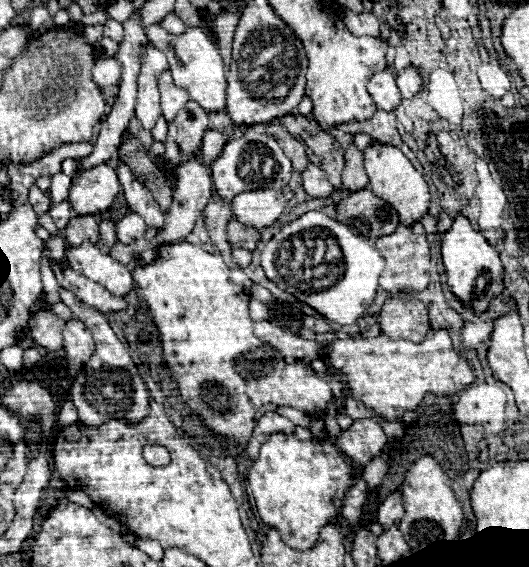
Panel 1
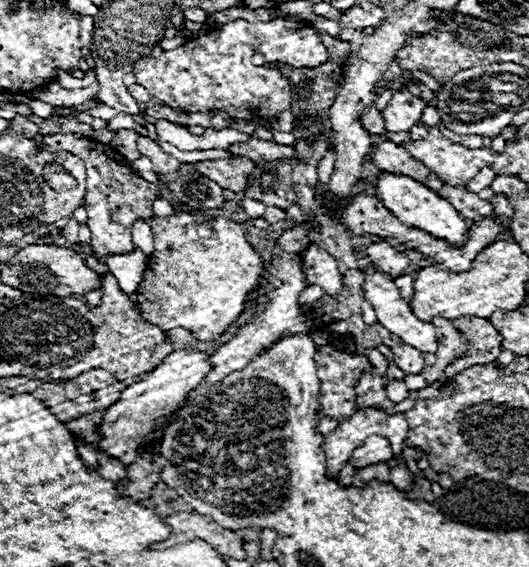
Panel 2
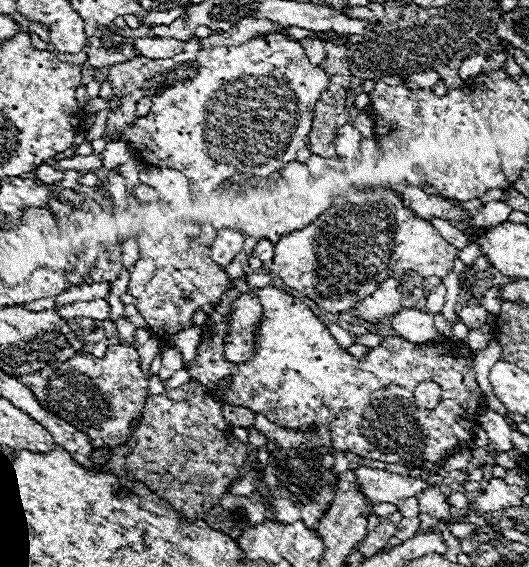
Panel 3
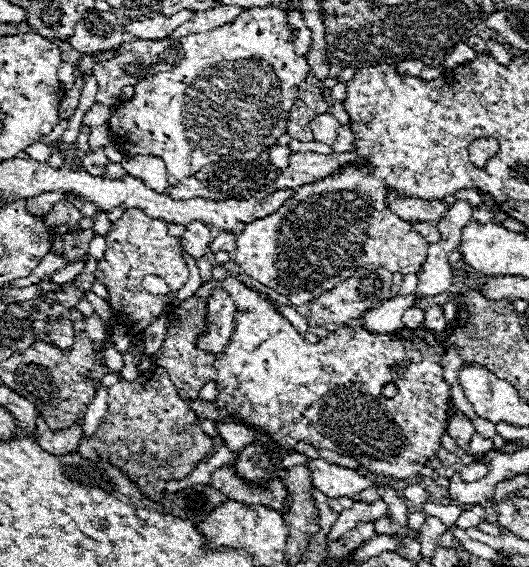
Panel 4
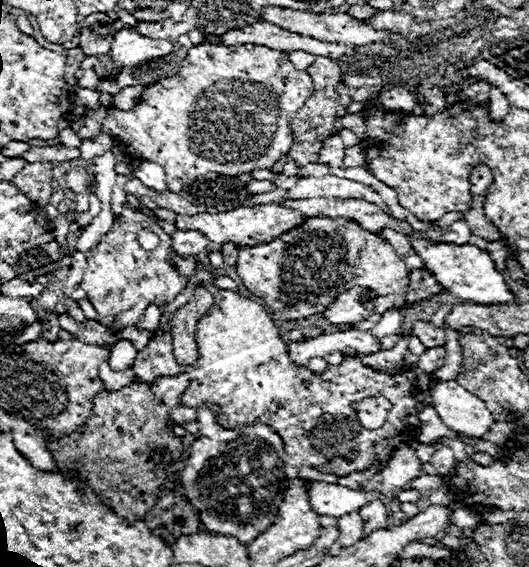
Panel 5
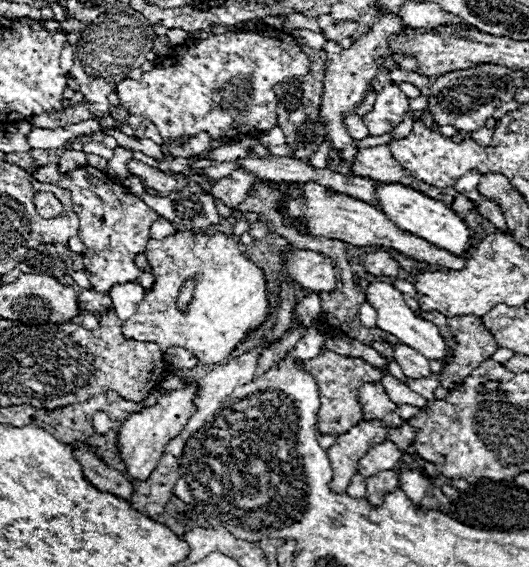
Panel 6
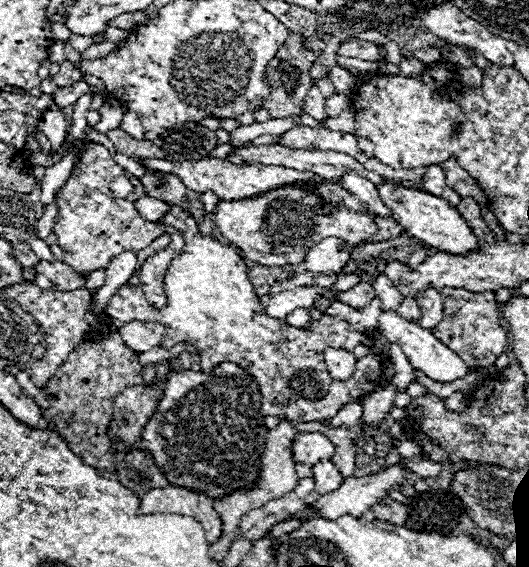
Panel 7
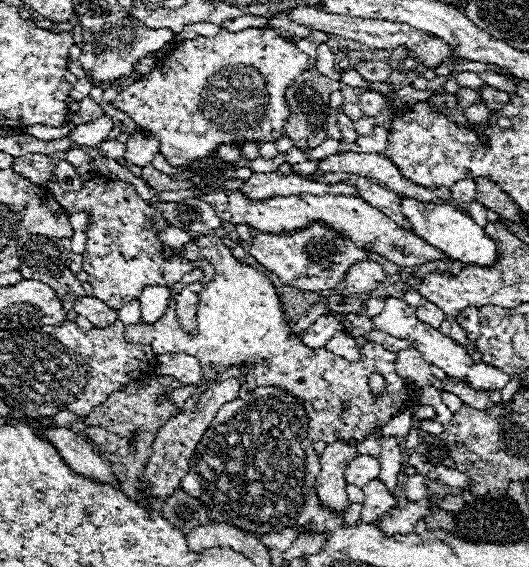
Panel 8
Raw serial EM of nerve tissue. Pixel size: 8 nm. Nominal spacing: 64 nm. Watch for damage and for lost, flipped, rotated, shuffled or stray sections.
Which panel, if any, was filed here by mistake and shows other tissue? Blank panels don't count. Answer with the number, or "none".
1

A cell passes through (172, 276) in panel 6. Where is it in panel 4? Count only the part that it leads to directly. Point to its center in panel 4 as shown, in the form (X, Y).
(329, 393)

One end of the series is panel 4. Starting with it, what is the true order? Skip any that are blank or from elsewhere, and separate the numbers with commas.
4, 3, 5, 7, 8, 6, 2

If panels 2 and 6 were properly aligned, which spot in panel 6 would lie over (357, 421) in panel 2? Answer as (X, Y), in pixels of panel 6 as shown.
(365, 426)

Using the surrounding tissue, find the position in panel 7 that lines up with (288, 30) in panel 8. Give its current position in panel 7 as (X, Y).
(268, 2)

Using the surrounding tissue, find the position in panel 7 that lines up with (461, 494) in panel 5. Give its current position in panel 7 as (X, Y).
(434, 447)

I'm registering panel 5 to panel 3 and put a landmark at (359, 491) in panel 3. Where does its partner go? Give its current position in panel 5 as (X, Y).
(299, 503)

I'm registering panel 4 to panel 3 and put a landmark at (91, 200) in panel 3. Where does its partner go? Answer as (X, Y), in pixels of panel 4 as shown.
(71, 179)

